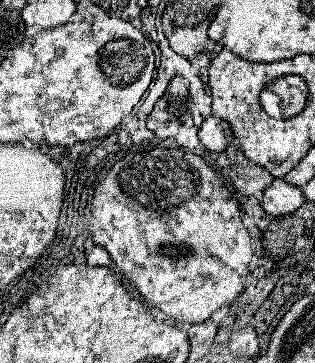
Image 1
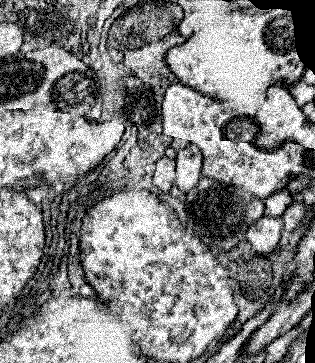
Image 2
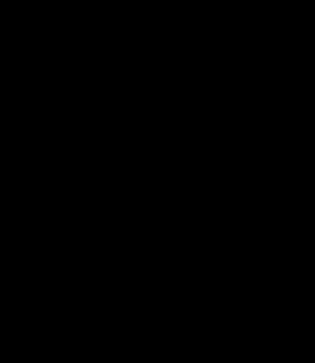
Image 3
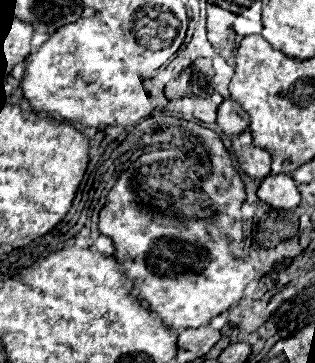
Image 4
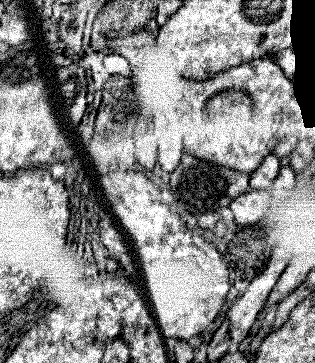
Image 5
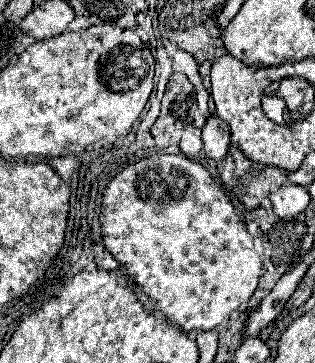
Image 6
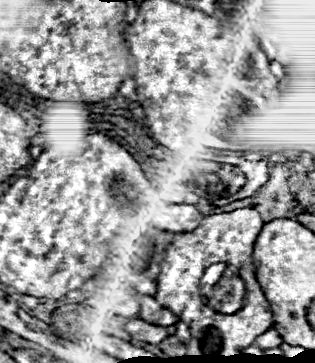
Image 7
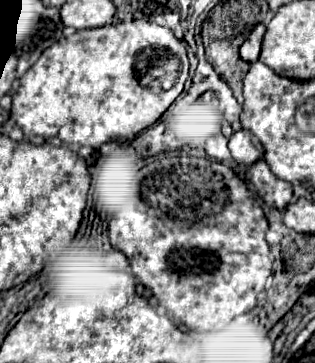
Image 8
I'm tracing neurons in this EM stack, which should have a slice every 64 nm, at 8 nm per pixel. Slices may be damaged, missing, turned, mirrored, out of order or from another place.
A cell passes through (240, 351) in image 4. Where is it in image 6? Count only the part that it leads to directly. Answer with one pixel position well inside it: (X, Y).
(254, 353)

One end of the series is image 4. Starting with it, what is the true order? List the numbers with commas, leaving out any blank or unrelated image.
4, 8, 1, 6, 7, 5, 2

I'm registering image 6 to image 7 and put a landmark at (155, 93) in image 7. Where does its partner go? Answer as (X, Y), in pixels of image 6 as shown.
(64, 138)

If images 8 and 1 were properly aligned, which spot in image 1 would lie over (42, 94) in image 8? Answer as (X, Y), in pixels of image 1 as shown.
(12, 97)

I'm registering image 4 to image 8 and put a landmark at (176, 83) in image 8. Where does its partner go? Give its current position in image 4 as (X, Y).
(170, 42)

